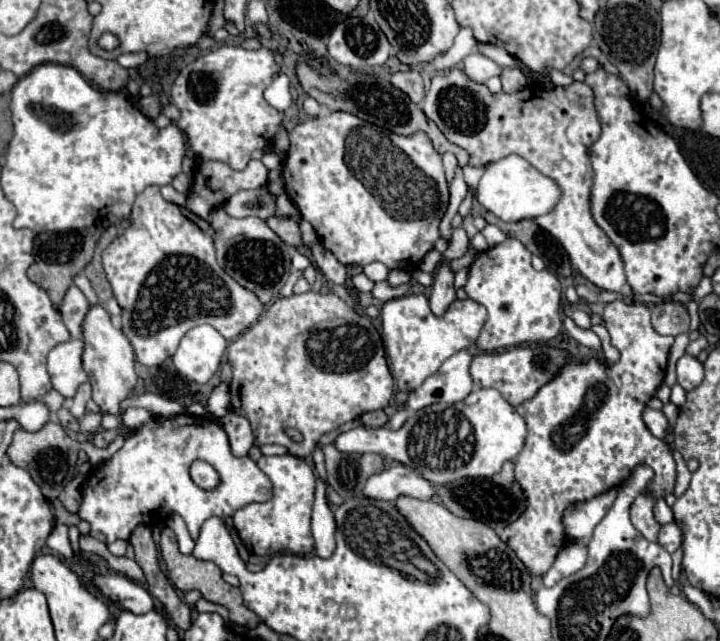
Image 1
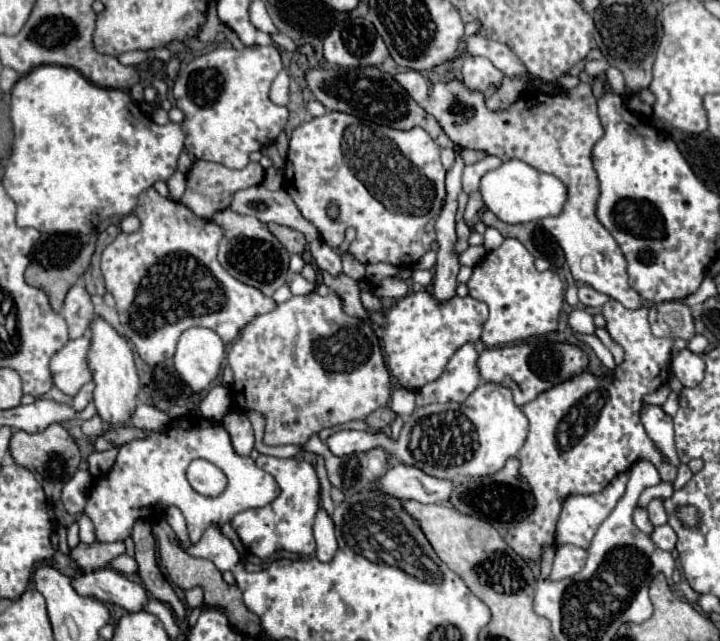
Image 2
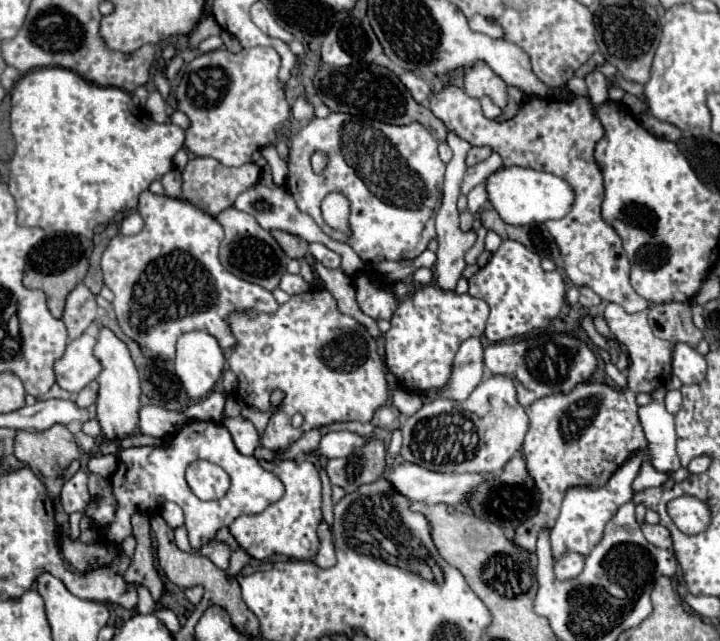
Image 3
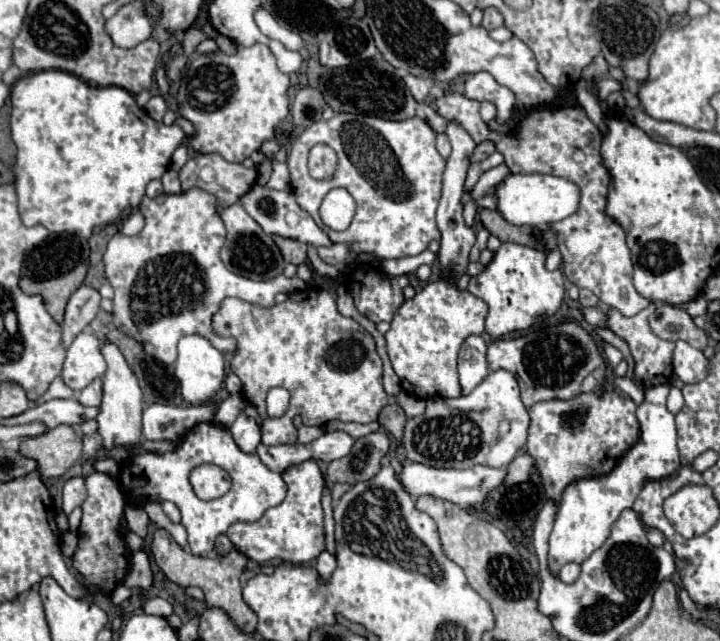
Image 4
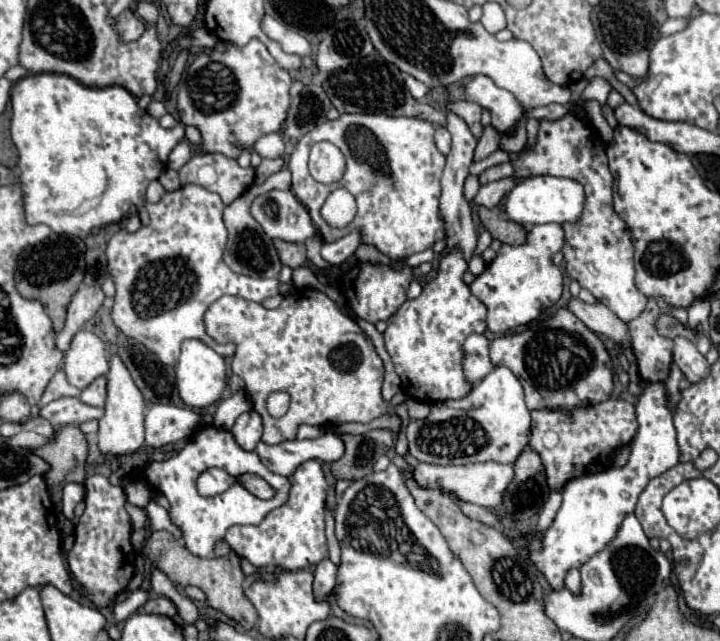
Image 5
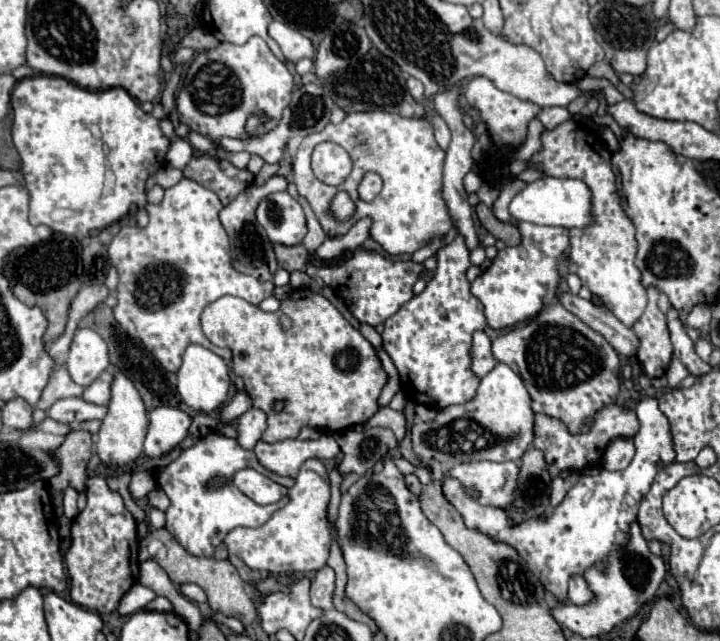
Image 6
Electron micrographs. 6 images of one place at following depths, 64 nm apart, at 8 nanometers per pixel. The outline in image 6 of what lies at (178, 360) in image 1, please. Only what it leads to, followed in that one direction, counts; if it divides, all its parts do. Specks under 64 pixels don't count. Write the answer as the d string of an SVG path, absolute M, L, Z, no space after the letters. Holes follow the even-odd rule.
M196 344L188 346L184 352L184 362L178 370L178 392L180 392L182 400L192 410L210 414L226 402L228 390L230 390L230 374L228 374L226 362L202 346L196 346Z

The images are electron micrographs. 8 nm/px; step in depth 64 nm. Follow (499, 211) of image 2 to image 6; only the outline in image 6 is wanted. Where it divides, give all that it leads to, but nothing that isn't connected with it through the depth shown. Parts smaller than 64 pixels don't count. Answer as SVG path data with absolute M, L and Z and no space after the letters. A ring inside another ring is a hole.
M540 178L530 182L520 194L510 202L510 214L514 220L524 220L540 226L560 226L560 228L584 228L592 224L592 192L582 180L574 178Z

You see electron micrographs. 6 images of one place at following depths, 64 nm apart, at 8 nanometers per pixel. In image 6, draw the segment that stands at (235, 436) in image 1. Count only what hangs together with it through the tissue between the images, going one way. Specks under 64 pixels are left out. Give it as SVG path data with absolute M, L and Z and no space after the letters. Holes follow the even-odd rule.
M250 408L248 412L244 412L240 418L238 418L238 426L236 426L236 432L238 432L238 444L246 450L252 450L254 444L260 440L262 432L266 430L266 414L262 410L256 410L256 408Z

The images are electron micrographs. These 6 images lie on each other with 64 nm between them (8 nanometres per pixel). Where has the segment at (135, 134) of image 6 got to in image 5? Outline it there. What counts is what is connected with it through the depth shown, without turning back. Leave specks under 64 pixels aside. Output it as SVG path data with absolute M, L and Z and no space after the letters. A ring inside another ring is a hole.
M32 74L26 76L22 80L18 80L12 88L12 140L18 148L18 168L20 168L20 186L24 190L24 210L26 210L26 222L28 224L46 224L52 230L56 230L58 234L68 234L68 236L78 236L78 238L86 238L90 234L92 228L100 228L100 226L108 226L114 222L120 222L124 214L128 214L130 206L136 206L140 212L140 220L142 226L148 224L148 218L144 214L144 204L146 204L146 188L152 180L156 180L160 176L160 172L166 168L166 160L168 154L172 152L172 148L184 138L184 124L176 124L174 128L166 130L158 124L156 118L152 118L148 112L144 110L136 110L138 102L136 98L122 86L108 86L108 88L88 88L82 86L80 82L76 82L70 76L64 74Z

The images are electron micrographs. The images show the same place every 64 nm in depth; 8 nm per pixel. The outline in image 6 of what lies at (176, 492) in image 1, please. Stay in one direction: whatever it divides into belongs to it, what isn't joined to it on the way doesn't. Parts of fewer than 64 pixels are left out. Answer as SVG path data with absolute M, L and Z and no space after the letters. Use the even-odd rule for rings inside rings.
M212 432L206 438L202 438L196 446L186 448L172 464L168 464L166 468L162 468L158 472L156 482L168 494L168 498L172 502L170 508L166 510L166 530L172 532L174 538L190 554L212 556L214 548L224 542L224 538L230 530L234 530L238 526L248 526L248 528L262 526L278 508L288 504L288 496L270 506L260 506L260 504L252 502L248 496L244 496L232 484L232 476L242 468L254 468L286 488L294 486L294 478L284 478L284 476L278 476L278 474L262 468L262 464L256 460L252 450L244 450L236 440L220 436L218 432ZM214 478L218 478L222 482L222 486L218 490L210 490L210 486L208 486L210 480L214 480Z

